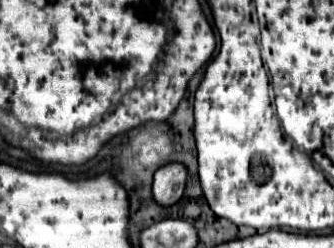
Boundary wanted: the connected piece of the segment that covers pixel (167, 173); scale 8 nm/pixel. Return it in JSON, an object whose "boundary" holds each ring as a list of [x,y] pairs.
{"boundary":[[[167,163],[157,169],[153,181],[153,197],[159,205],[173,205],[181,199],[187,183],[187,167],[183,163]]]}

